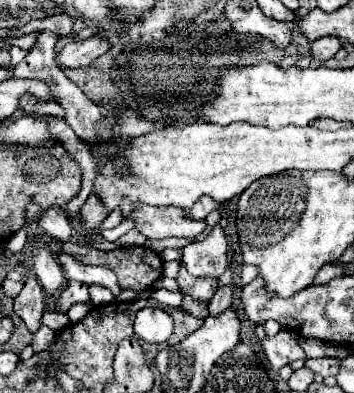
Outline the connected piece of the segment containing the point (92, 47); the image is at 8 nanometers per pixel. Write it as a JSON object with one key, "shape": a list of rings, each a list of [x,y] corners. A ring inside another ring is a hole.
{"shape":[[[89,37],[89,39],[79,41],[79,43],[67,43],[65,49],[61,49],[61,53],[57,55],[55,63],[59,67],[79,69],[79,67],[89,65],[93,59],[97,59],[99,55],[103,55],[107,49],[109,49],[107,39]]]}

